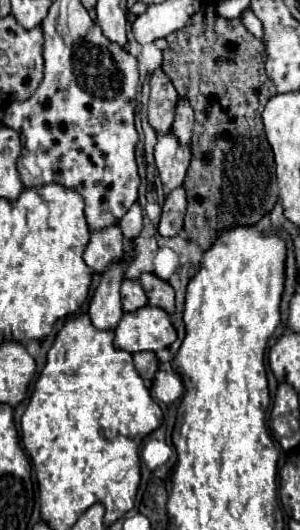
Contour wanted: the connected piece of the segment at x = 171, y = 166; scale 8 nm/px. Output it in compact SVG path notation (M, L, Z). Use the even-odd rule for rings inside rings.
M171 131L159 135L155 145L155 163L159 169L159 177L167 189L177 189L177 185L183 185L189 161L189 145L179 143Z

